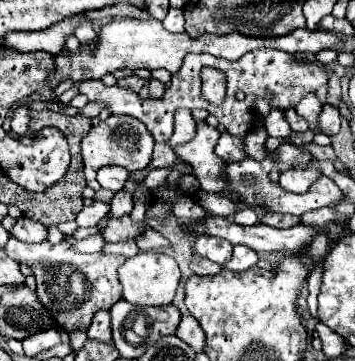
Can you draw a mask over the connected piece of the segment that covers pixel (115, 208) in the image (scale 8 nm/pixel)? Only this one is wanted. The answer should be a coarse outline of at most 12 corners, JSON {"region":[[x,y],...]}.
{"region":[[121,189],[109,203],[109,217],[131,213],[133,195]]}

